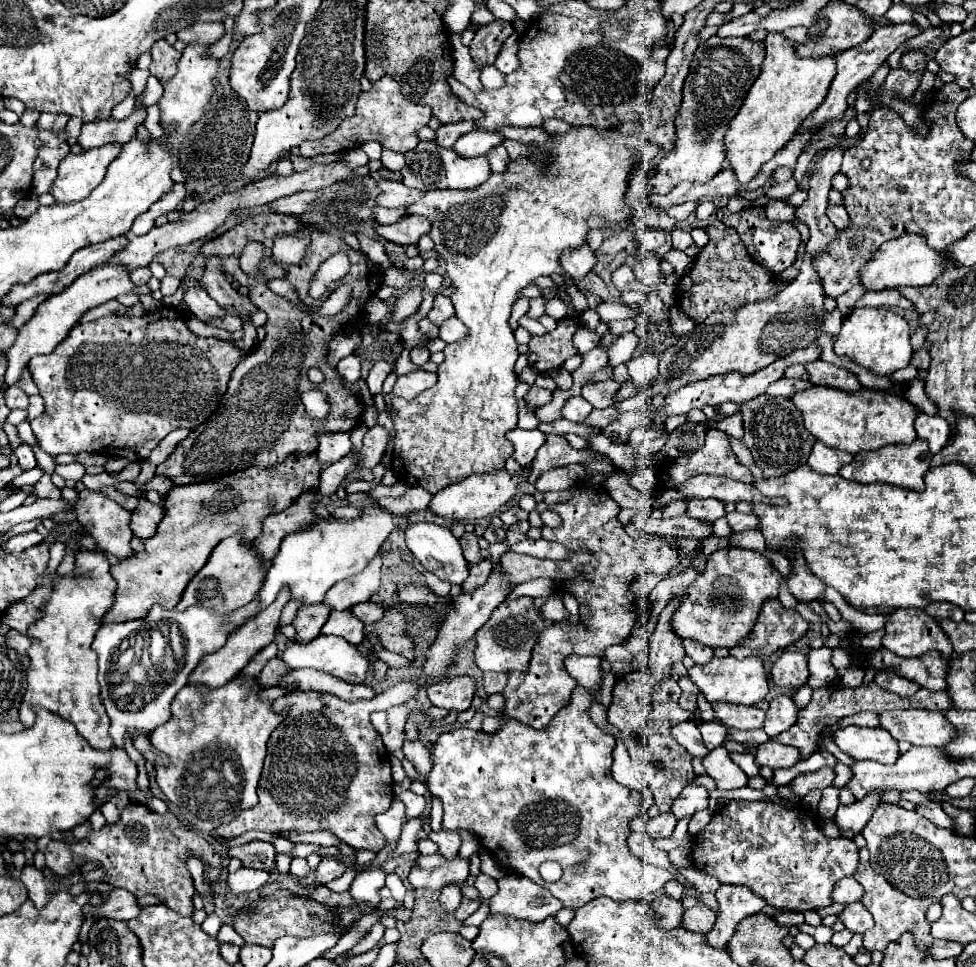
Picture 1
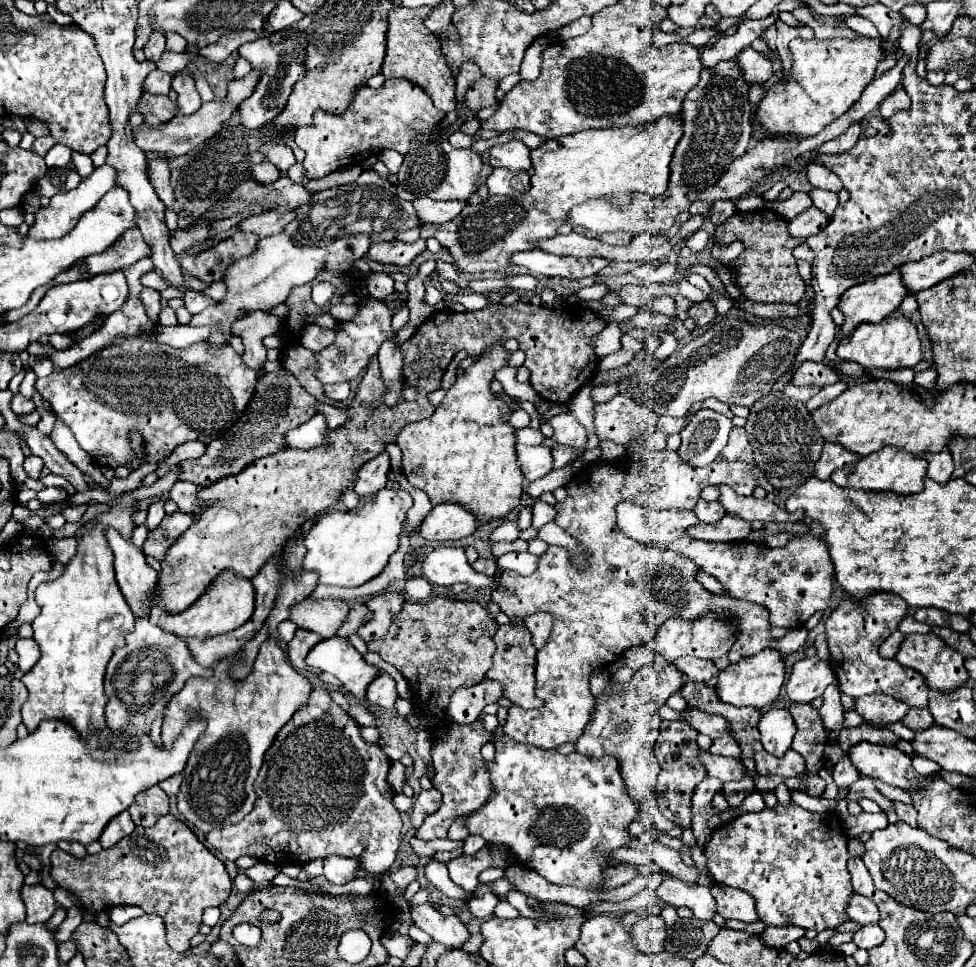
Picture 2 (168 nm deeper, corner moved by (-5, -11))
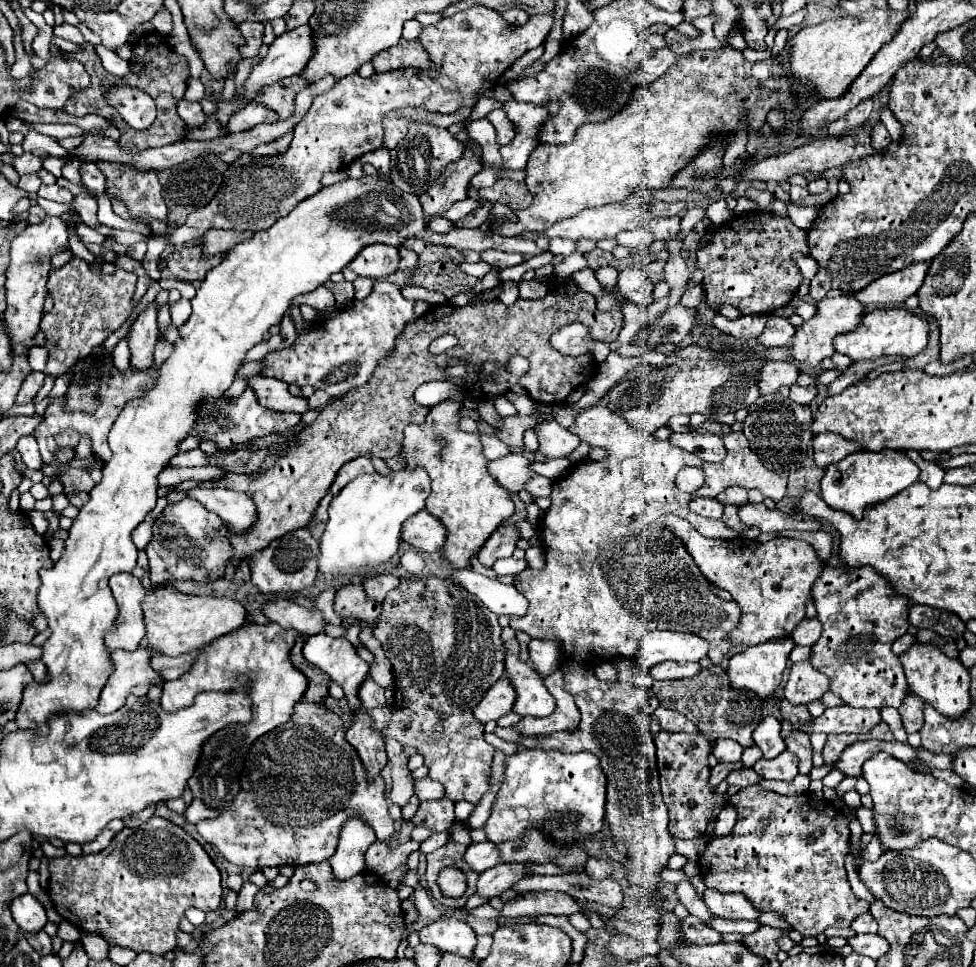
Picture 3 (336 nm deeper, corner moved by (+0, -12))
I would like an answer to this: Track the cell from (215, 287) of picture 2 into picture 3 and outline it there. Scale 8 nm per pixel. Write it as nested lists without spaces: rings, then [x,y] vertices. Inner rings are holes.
[[[163,278],[159,280],[159,285],[164,290],[178,290],[181,296],[188,300],[193,299],[196,295],[196,289],[190,282],[185,282],[178,279],[165,280],[165,278]]]

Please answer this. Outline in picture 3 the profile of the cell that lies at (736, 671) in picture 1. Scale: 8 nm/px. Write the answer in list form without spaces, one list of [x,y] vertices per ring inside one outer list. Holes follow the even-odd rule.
[[[791,638],[769,640],[745,648],[729,660],[729,680],[735,688],[747,688],[761,698],[773,694],[781,682],[787,656],[795,648]]]

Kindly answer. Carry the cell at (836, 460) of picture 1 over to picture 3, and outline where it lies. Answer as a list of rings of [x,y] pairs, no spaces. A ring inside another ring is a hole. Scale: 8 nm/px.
[[[835,432],[817,434],[813,440],[813,452],[815,452],[815,464],[819,468],[825,468],[829,464],[835,464],[843,460],[845,456],[863,450],[859,444],[853,444],[853,440],[845,440],[843,436],[837,436]]]

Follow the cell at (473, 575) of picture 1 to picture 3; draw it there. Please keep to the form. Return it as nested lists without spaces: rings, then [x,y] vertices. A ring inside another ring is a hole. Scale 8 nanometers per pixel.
[[[503,522],[485,542],[485,546],[481,548],[479,552],[479,562],[483,566],[493,566],[493,562],[499,558],[499,556],[511,556],[515,546],[517,546],[517,540],[521,538],[519,530],[515,524],[511,522]]]

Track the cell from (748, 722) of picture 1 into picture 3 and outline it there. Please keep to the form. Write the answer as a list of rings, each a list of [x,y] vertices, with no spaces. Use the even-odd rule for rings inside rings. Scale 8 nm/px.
[[[659,706],[659,708],[653,712],[651,718],[655,718],[655,720],[661,724],[663,730],[669,730],[669,732],[689,732],[689,734],[699,734],[699,730],[697,730],[695,724],[691,724],[691,722],[685,720],[681,714],[671,712],[671,710],[663,708],[663,706]]]

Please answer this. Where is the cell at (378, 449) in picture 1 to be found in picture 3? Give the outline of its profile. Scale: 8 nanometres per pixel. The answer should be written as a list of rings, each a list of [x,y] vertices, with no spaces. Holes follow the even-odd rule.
[[[359,456],[359,458],[347,462],[347,464],[337,472],[335,482],[331,484],[331,494],[337,496],[337,492],[341,492],[351,480],[355,480],[355,476],[359,476],[359,474],[363,474],[363,472],[369,472],[369,474],[375,472],[371,460],[367,460],[365,456]]]

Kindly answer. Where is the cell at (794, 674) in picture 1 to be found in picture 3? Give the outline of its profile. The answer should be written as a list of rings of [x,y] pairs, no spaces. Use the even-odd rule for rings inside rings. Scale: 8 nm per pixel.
[[[809,662],[791,666],[789,680],[785,684],[785,698],[791,704],[809,704],[829,692],[829,678],[817,672]]]

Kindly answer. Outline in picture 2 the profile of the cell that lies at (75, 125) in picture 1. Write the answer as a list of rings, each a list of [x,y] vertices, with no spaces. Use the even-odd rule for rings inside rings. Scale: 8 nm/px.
[[[56,143],[56,145],[46,153],[44,159],[46,159],[46,165],[48,165],[48,167],[64,167],[64,165],[70,163],[72,151],[70,151],[70,147]]]

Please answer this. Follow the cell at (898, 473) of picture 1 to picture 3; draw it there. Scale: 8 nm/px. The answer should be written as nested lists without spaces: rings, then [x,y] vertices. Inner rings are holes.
[[[887,448],[881,452],[861,450],[857,454],[849,454],[837,464],[831,464],[825,470],[825,476],[821,478],[821,498],[831,508],[849,512],[853,518],[861,520],[869,504],[891,498],[893,494],[911,486],[917,478],[919,468],[905,456],[905,452],[893,452]]]

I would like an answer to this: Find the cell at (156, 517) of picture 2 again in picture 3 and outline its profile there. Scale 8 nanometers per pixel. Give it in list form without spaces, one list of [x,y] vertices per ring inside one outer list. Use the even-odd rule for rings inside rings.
[[[145,520],[145,522],[141,522],[141,524],[133,530],[133,544],[135,544],[139,550],[145,550],[147,544],[151,542],[151,526],[153,526],[153,522],[151,522],[151,520]]]

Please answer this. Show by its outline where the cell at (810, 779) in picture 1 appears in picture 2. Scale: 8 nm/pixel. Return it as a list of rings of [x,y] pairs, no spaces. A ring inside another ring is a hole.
[[[844,757],[842,761],[836,763],[836,767],[834,767],[834,771],[832,771],[832,777],[834,777],[834,783],[836,783],[838,787],[850,787],[854,781],[860,779],[860,773],[858,773],[858,769],[850,763],[850,759]]]

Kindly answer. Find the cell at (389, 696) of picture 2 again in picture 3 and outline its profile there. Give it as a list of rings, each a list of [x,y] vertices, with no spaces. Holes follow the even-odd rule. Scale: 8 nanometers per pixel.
[[[371,678],[365,680],[365,684],[361,684],[359,688],[359,698],[361,698],[361,704],[367,708],[367,710],[375,710],[375,708],[383,708],[387,704],[385,700],[385,690],[375,684]]]

